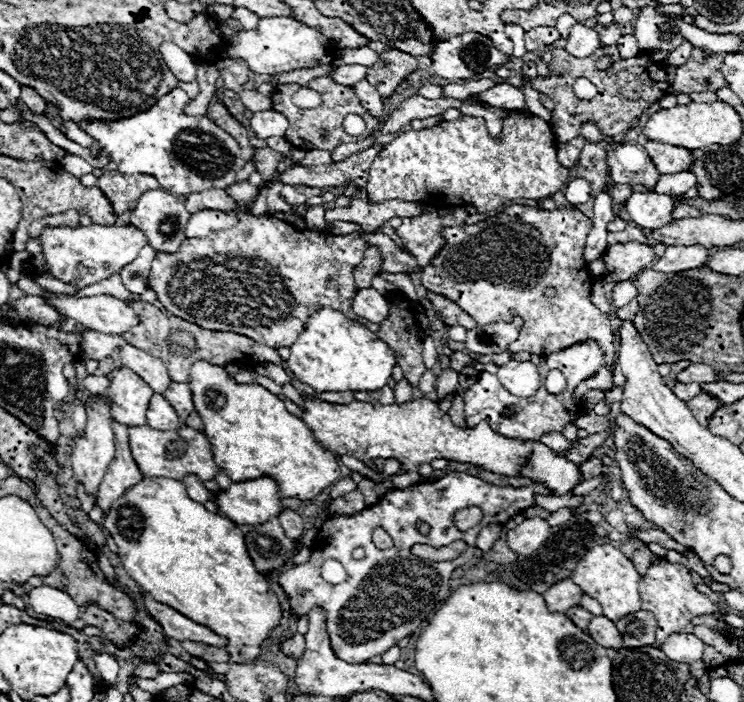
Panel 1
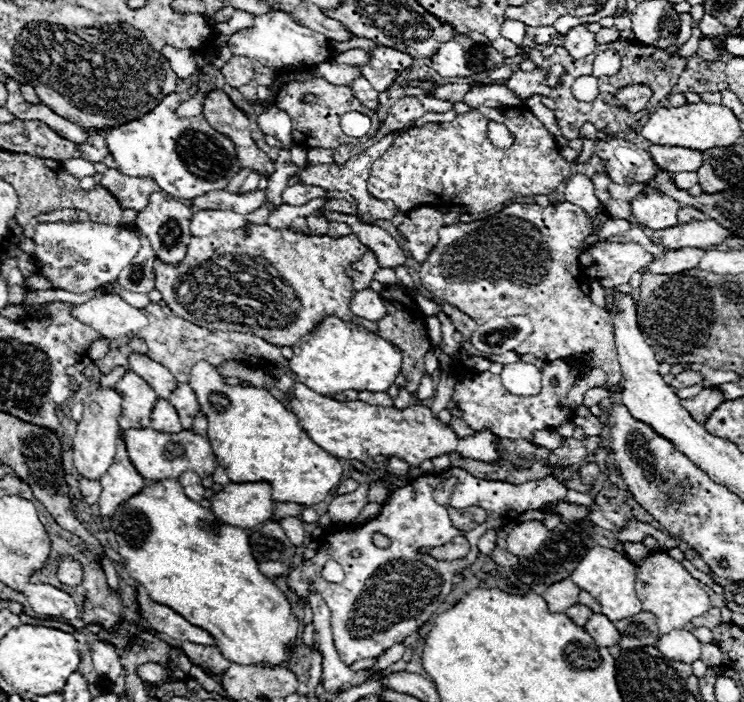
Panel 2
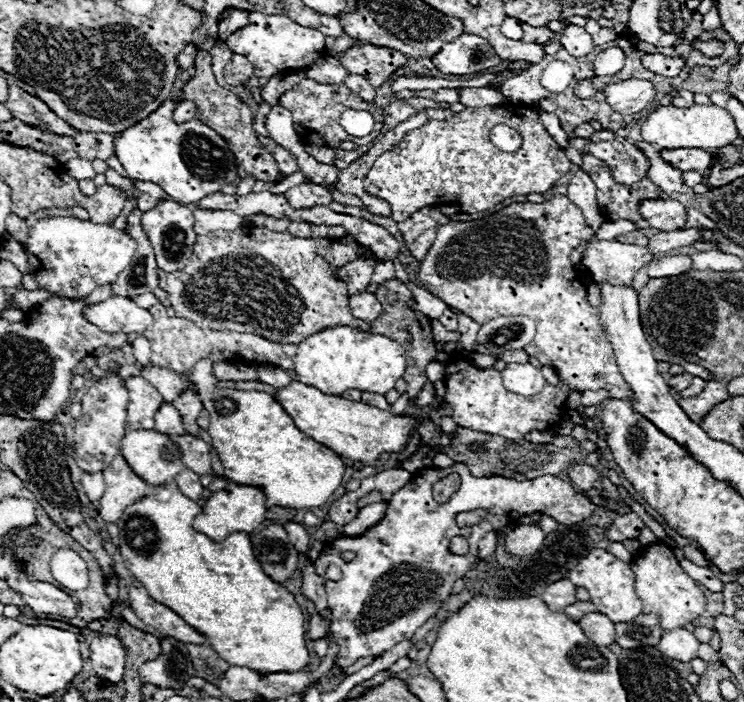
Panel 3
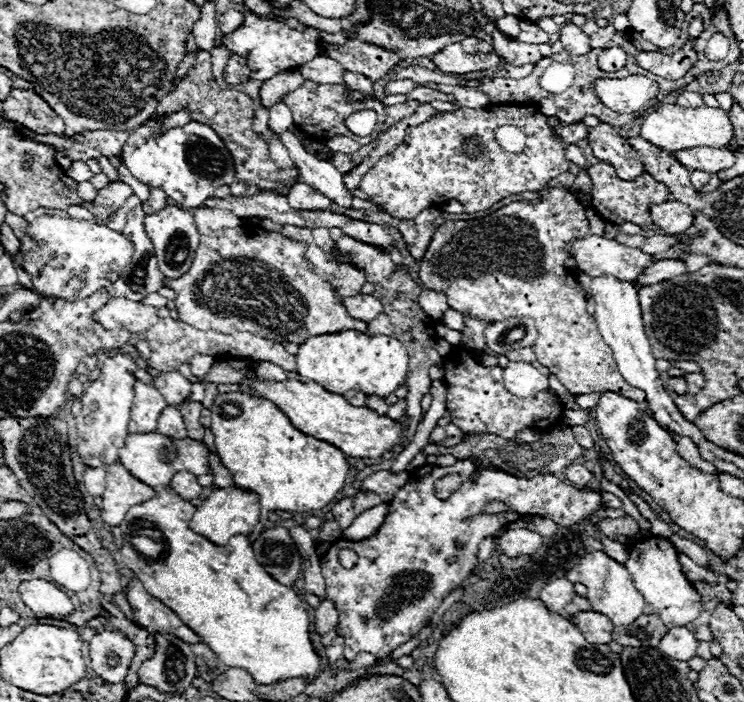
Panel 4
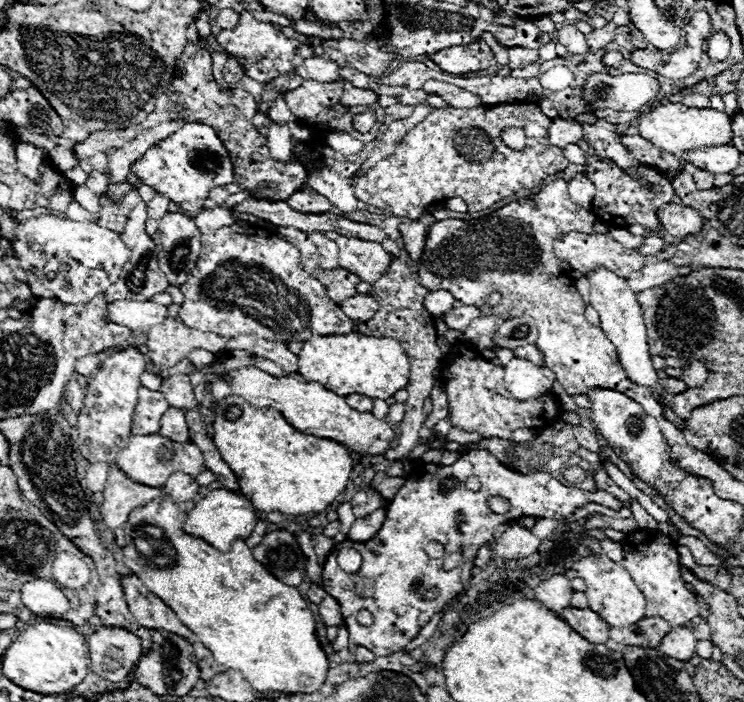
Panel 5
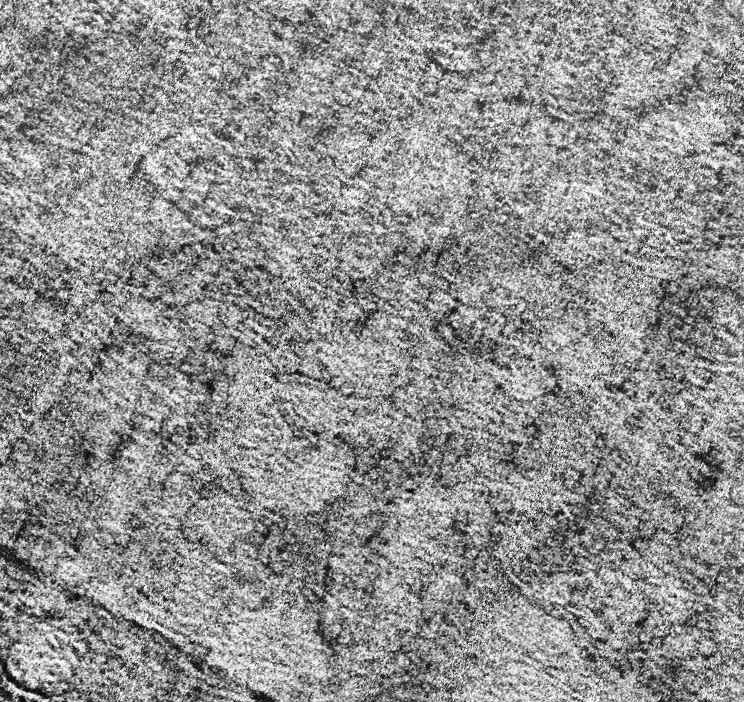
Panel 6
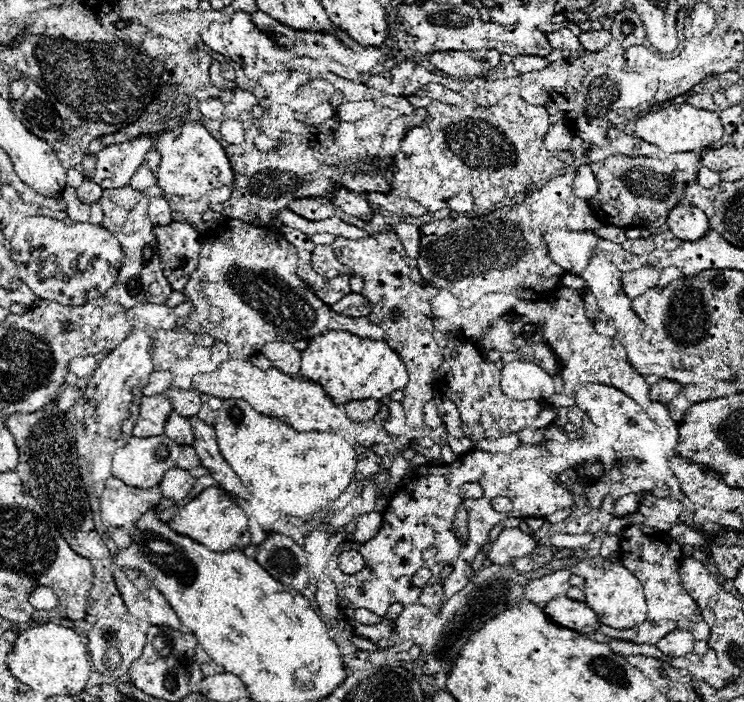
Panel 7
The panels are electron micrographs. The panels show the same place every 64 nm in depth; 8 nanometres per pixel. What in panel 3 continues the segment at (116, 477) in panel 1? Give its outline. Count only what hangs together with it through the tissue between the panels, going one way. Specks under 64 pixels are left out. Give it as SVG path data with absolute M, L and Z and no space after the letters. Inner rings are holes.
M120 452L116 454L116 460L112 460L112 464L104 470L104 484L106 490L100 498L100 516L104 522L116 522L124 508L152 494L152 486L134 474Z

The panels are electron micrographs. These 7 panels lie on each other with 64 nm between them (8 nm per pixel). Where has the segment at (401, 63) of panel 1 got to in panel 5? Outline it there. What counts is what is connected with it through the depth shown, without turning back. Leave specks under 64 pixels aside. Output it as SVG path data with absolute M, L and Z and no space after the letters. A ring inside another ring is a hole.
M312 38L312 48L316 56L324 56L330 60L336 60L340 66L356 68L358 72L364 72L368 76L380 78L388 66L394 60L394 54L372 46L368 42L356 42L356 40L320 40Z

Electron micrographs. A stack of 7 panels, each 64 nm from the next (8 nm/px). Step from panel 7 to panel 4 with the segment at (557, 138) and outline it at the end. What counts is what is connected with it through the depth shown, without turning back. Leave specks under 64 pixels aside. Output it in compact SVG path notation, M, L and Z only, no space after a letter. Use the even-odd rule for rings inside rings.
M570 124L570 126L560 126L558 128L558 140L568 146L568 144L574 144L578 140L584 140L588 134L588 126L586 124Z

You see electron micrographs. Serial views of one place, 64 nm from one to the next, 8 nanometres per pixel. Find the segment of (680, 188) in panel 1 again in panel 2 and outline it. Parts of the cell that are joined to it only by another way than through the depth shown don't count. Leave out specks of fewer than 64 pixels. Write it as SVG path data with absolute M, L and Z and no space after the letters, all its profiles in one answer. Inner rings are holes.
M674 172L674 174L670 174L670 178L672 178L672 182L674 182L676 186L680 186L680 188L684 188L684 190L692 188L694 184L698 184L696 172Z

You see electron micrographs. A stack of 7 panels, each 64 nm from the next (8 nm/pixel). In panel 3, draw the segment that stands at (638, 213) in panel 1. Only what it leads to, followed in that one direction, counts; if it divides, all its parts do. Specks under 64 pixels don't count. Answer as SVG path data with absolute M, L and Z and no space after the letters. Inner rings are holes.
M660 198L660 200L642 200L640 202L640 216L650 224L650 228L656 230L676 230L684 228L686 224L686 208L672 198Z

